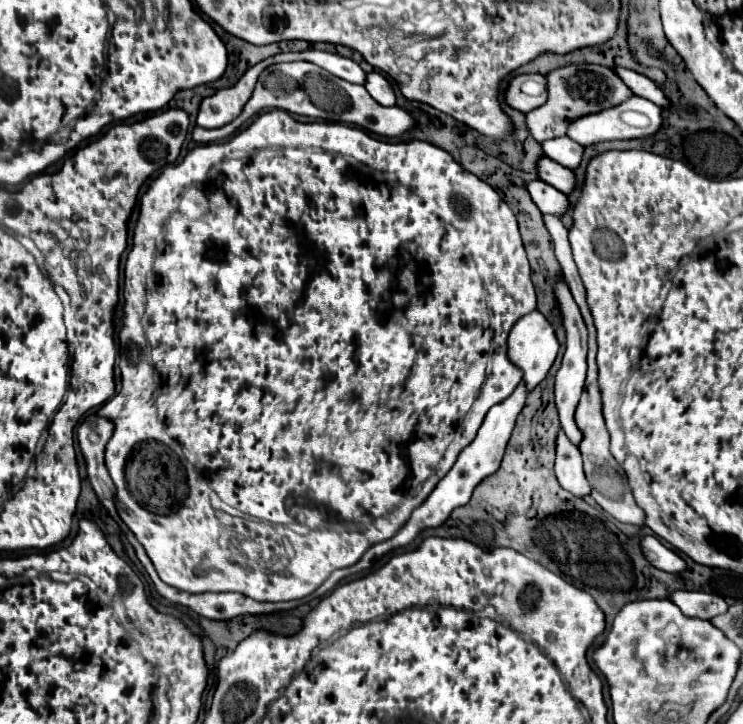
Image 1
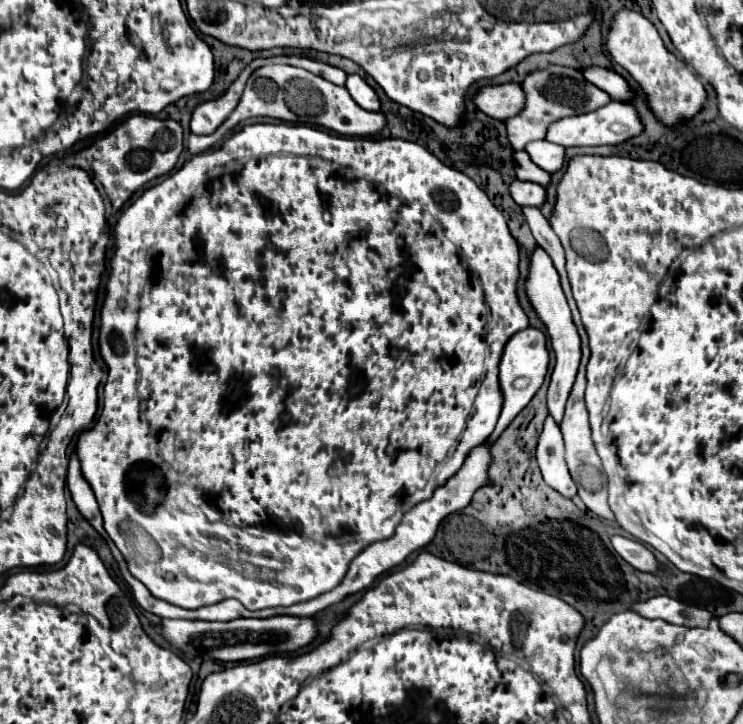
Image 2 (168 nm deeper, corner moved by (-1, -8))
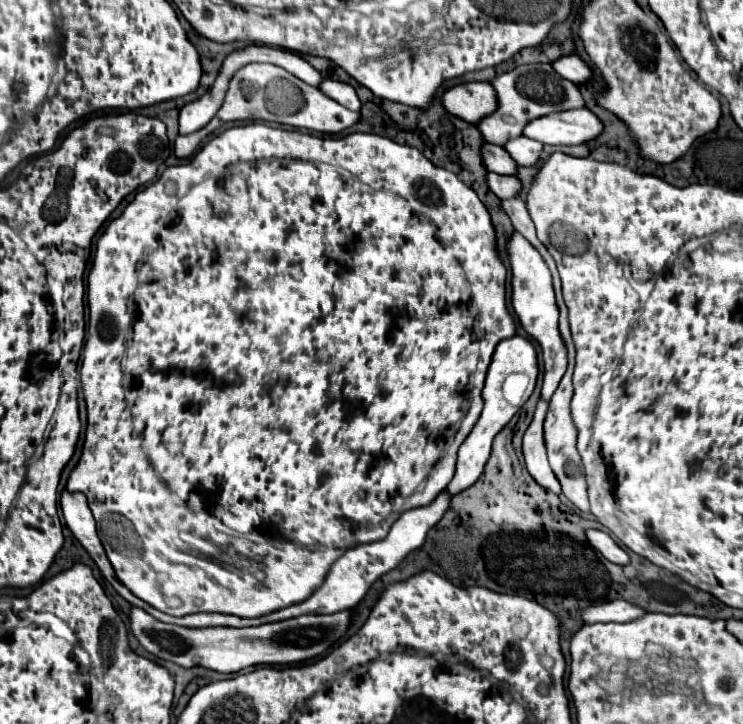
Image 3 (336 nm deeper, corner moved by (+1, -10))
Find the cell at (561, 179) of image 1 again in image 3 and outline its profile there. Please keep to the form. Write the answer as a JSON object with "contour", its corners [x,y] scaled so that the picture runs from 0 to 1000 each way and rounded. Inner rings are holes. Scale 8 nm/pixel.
{"contour":[[[650,196],[647,213],[650,213],[650,227],[653,227],[653,232],[658,238],[682,240],[682,243],[693,243],[696,240],[696,227],[690,224],[690,218],[685,218],[685,213],[680,213],[680,207],[674,202]]]}

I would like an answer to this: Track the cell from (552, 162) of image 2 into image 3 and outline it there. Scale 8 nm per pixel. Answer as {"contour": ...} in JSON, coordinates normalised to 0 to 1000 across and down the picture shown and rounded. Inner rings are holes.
{"contour":[[[707,188],[688,191],[688,196],[680,196],[677,202],[685,215],[699,227],[699,229],[717,229],[725,221],[725,213],[731,207],[731,199]]]}

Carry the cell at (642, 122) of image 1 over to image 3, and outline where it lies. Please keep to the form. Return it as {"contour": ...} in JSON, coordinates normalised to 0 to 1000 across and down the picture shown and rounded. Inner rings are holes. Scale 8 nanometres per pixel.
{"contour":[[[777,149],[777,152],[744,155],[720,163],[717,169],[709,169],[704,188],[725,193],[731,199],[777,202],[806,188],[809,180],[812,171],[798,155],[793,155],[790,149]]]}

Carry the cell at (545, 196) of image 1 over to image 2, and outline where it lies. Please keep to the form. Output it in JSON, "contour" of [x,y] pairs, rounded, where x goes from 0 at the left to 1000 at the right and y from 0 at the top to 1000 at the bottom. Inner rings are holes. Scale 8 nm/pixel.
{"contour":[[[693,249],[688,254],[688,271],[690,276],[699,282],[699,285],[717,285],[717,287],[725,287],[734,282],[736,276],[736,268],[734,268],[734,260],[720,254],[720,251],[701,251],[701,249]]]}

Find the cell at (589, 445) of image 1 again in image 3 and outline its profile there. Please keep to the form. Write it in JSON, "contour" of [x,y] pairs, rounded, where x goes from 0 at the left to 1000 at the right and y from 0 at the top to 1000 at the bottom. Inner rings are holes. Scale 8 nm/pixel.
{"contour":[[[763,472],[763,514],[752,528],[750,541],[744,544],[744,550],[739,552],[739,566],[734,575],[734,586],[731,586],[731,605],[734,605],[734,619],[736,619],[736,630],[739,630],[739,641],[755,669],[755,680],[763,685],[763,691],[769,691],[779,704],[790,707],[793,704],[793,693],[790,693],[790,671],[787,671],[787,657],[782,649],[782,630],[774,619],[777,610],[777,594],[771,588],[769,580],[769,569],[766,569],[766,558],[769,558],[769,547],[771,547],[771,533],[769,533],[769,519],[771,519],[771,506],[774,506],[774,478],[771,472]]]}

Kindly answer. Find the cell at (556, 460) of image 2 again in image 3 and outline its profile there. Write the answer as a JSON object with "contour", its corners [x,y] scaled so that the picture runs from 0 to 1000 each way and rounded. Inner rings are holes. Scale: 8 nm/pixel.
{"contour":[[[725,550],[717,580],[704,602],[704,630],[707,630],[707,644],[723,669],[744,682],[755,682],[755,671],[736,638],[736,624],[734,624],[734,610],[731,610],[734,572],[736,572],[736,555]]]}

